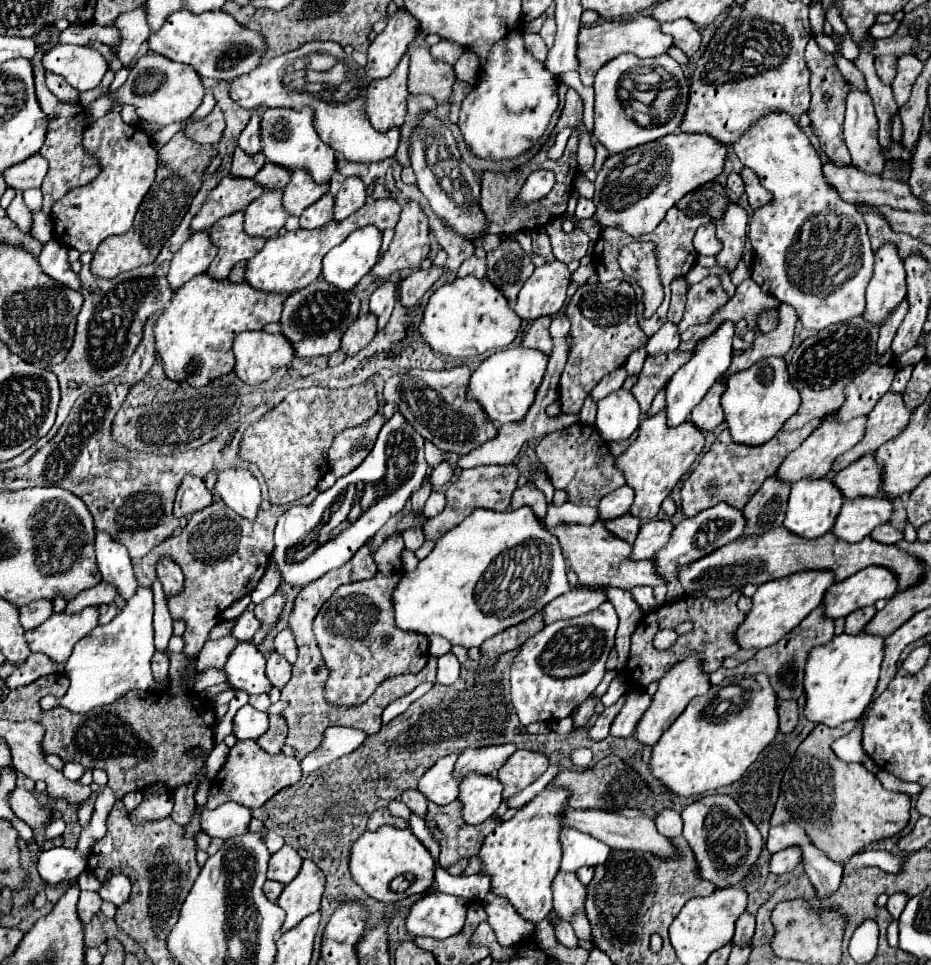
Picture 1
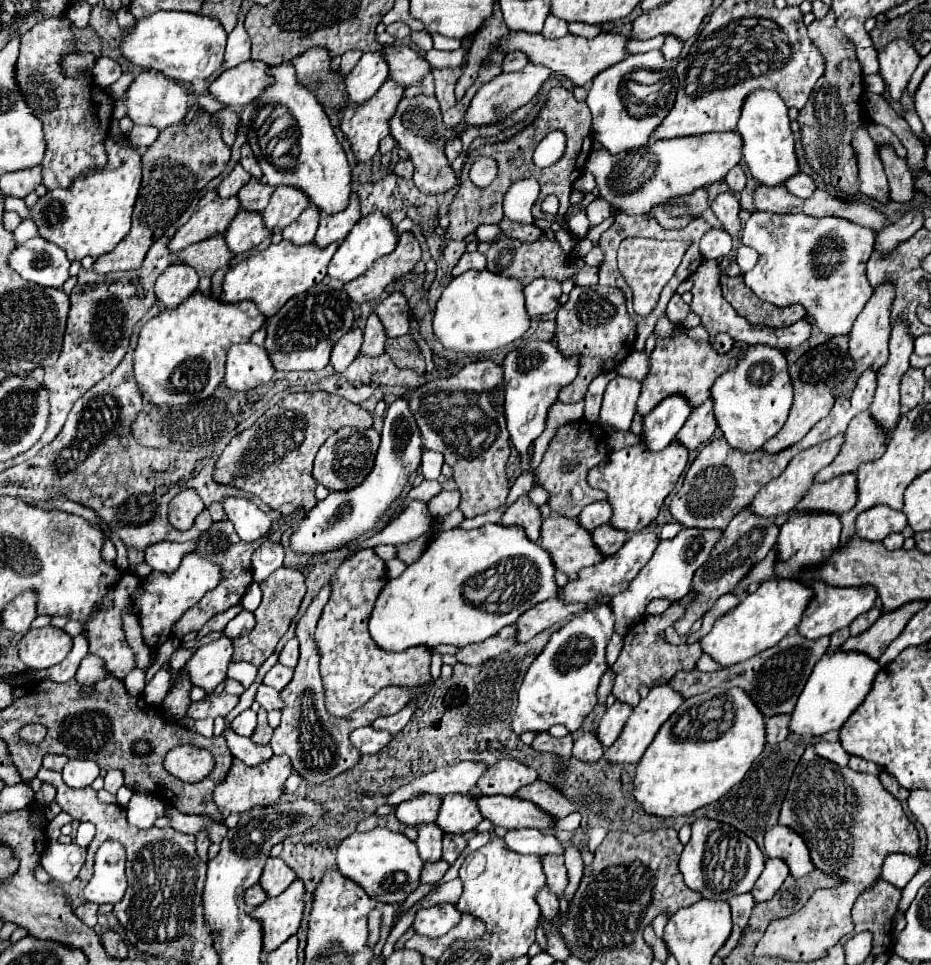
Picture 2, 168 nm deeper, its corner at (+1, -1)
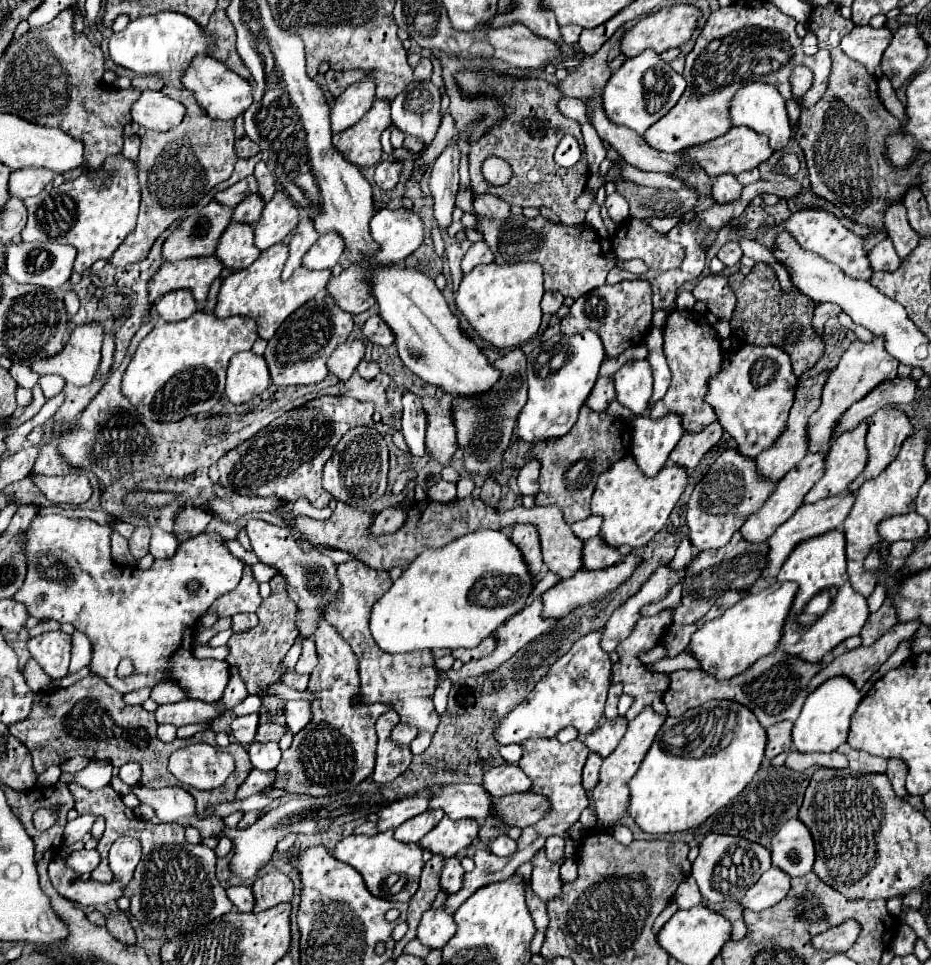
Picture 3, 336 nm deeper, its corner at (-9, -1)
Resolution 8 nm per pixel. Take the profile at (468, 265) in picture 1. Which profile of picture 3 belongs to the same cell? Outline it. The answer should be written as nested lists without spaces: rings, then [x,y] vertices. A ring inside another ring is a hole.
[[[479,241],[479,243],[473,243],[473,245],[469,247],[469,251],[465,253],[465,257],[463,257],[463,261],[461,261],[461,269],[463,269],[463,273],[469,273],[475,265],[491,263],[491,261],[493,261],[491,249],[489,249],[483,241]]]

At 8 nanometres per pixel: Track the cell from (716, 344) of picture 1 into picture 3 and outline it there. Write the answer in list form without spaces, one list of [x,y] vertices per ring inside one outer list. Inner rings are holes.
[[[649,415],[633,419],[633,459],[645,477],[655,477],[667,463],[669,453],[683,437],[683,427],[677,415],[667,415],[653,421]]]

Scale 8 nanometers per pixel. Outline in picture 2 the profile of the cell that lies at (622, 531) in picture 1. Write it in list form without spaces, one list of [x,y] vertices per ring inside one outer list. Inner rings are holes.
[[[601,525],[591,531],[593,541],[597,547],[601,547],[603,555],[613,555],[621,549],[621,545],[627,541],[627,533],[621,529],[615,529],[613,525]]]

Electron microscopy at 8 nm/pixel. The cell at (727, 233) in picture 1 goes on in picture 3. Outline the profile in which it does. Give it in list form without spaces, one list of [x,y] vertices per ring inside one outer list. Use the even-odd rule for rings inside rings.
[[[723,173],[723,175],[715,177],[715,181],[713,181],[713,191],[715,191],[717,203],[729,203],[729,201],[739,199],[741,189],[743,189],[741,183],[731,173]]]

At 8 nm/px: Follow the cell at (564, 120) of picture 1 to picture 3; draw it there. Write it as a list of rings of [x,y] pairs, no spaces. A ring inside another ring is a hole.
[[[465,69],[455,73],[455,83],[461,89],[461,95],[465,99],[473,99],[477,95],[489,95],[497,97],[505,109],[505,119],[491,127],[479,141],[471,143],[469,149],[469,173],[471,173],[471,189],[473,193],[491,191],[505,199],[509,205],[521,205],[521,207],[549,207],[553,213],[559,215],[563,225],[583,225],[585,211],[579,211],[575,207],[575,199],[583,193],[589,169],[587,169],[587,157],[581,155],[581,159],[565,169],[559,167],[553,161],[553,153],[557,143],[563,135],[581,137],[581,129],[577,121],[571,121],[561,115],[557,109],[557,101],[561,97],[561,91],[551,85],[545,79],[535,77],[521,77],[513,79],[509,75],[497,73],[493,69]],[[497,155],[505,159],[511,169],[511,181],[503,187],[491,187],[481,173],[481,165],[487,157]]]

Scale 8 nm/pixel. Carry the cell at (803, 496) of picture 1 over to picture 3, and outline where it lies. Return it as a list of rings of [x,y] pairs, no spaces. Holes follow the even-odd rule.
[[[829,531],[827,535],[819,535],[819,539],[807,539],[807,543],[801,543],[801,547],[795,549],[795,553],[789,555],[787,563],[783,563],[777,581],[793,581],[799,585],[793,605],[789,609],[787,621],[781,629],[781,641],[777,645],[779,651],[797,657],[801,661],[807,663],[819,663],[823,659],[825,653],[829,653],[833,647],[837,647],[841,641],[845,641],[847,637],[859,635],[861,627],[865,625],[867,617],[869,617],[869,609],[867,609],[867,601],[863,595],[859,595],[847,577],[845,541],[841,531]],[[827,591],[831,595],[831,605],[829,609],[811,625],[811,627],[803,627],[799,625],[797,617],[803,613],[805,605],[817,595]]]

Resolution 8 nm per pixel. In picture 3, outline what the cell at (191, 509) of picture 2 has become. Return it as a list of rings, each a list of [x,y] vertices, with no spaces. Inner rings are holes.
[[[187,505],[175,517],[175,529],[173,529],[173,533],[175,533],[175,537],[179,541],[185,541],[189,537],[195,537],[195,535],[203,533],[211,519],[213,519],[213,515],[207,515],[207,511],[199,511],[199,507]]]

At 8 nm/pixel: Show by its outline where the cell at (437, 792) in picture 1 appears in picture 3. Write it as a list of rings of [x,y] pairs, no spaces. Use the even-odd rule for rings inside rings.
[[[435,811],[435,815],[427,815],[427,813],[421,813],[413,819],[409,819],[407,823],[399,825],[395,829],[395,839],[401,841],[401,843],[419,843],[439,821],[441,821],[443,815],[439,815],[439,811]]]

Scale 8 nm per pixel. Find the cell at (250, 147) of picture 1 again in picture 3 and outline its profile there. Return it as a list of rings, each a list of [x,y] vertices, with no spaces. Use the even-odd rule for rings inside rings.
[[[263,161],[257,163],[257,167],[255,167],[255,179],[259,183],[259,195],[261,195],[261,199],[265,203],[271,201],[271,197],[275,195],[275,177],[269,173],[269,169],[267,169],[267,165]]]

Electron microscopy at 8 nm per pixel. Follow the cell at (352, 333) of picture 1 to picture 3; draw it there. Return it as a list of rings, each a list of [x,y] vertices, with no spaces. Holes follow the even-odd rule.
[[[345,341],[327,359],[327,369],[339,381],[347,381],[351,377],[351,373],[357,369],[363,355],[365,355],[365,343],[361,343],[361,341]]]

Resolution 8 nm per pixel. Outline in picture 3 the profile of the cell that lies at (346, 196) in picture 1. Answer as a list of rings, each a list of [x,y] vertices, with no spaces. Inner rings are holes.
[[[321,235],[315,245],[303,255],[301,265],[307,269],[333,269],[343,253],[343,239],[339,235]]]

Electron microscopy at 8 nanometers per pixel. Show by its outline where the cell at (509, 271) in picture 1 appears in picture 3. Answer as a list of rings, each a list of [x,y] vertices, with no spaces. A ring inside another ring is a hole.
[[[469,187],[459,189],[457,207],[473,213],[477,217],[475,229],[483,235],[483,241],[495,255],[497,265],[505,263],[521,263],[521,261],[537,261],[545,271],[545,291],[555,291],[565,297],[581,297],[591,289],[597,289],[605,283],[607,273],[615,267],[615,263],[603,255],[599,245],[599,235],[589,225],[561,225],[553,223],[545,217],[527,219],[525,215],[511,215],[507,219],[487,219],[479,217],[473,209],[473,201],[469,197]]]

